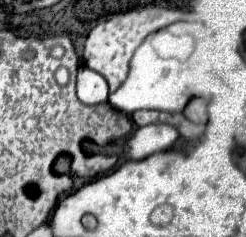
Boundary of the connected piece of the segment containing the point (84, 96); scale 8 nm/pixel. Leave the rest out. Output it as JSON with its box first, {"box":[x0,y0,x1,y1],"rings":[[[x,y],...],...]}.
{"box":[77,66,109,104],"rings":[[[81,66],[77,76],[77,96],[83,104],[101,104],[109,98],[109,84],[99,72]]]}

